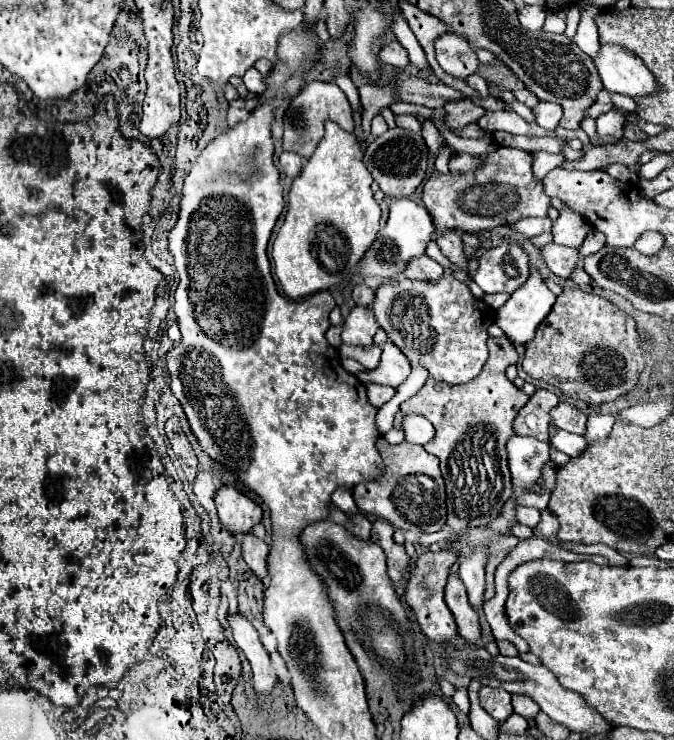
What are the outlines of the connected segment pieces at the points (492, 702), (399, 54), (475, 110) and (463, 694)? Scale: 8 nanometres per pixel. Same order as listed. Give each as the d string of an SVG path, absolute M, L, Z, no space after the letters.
M482 686L478 696L480 696L480 706L498 722L504 722L514 712L510 704L510 694L504 692L502 688Z
M398 40L386 44L378 56L380 56L380 60L382 60L384 64L394 66L394 68L406 68L406 66L410 64L408 52L404 50L402 44L398 44Z
M460 100L460 104L450 104L444 110L448 112L444 118L444 124L450 128L450 132L458 132L464 126L477 122L477 119L486 112L483 107L470 102L470 100Z
M464 688L456 690L456 694L454 694L452 700L454 700L454 704L460 708L460 712L470 714L470 698L468 698L468 692L466 692Z

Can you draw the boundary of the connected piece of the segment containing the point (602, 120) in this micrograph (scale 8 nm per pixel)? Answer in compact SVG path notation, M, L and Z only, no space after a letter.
M610 110L606 114L602 114L598 120L596 120L596 126L598 126L598 134L594 140L590 140L592 146L600 146L604 142L618 142L624 138L624 122L626 118L616 112L616 110Z

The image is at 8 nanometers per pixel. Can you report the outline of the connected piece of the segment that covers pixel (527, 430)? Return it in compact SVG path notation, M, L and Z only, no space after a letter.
M538 388L534 396L528 400L528 404L518 412L514 420L514 432L518 436L532 436L536 440L548 442L550 440L548 426L552 422L550 410L556 408L556 404L558 404L556 394L552 394L550 390Z

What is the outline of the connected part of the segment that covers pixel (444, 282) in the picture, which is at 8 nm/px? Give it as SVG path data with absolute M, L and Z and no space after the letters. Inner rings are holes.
M450 268L444 270L444 276L438 282L420 282L398 276L394 282L382 284L376 290L372 310L388 338L400 346L412 364L420 362L426 366L434 380L448 384L470 382L480 374L488 360L488 326L494 322L496 310L484 306ZM426 330L432 330L434 334L426 336Z

